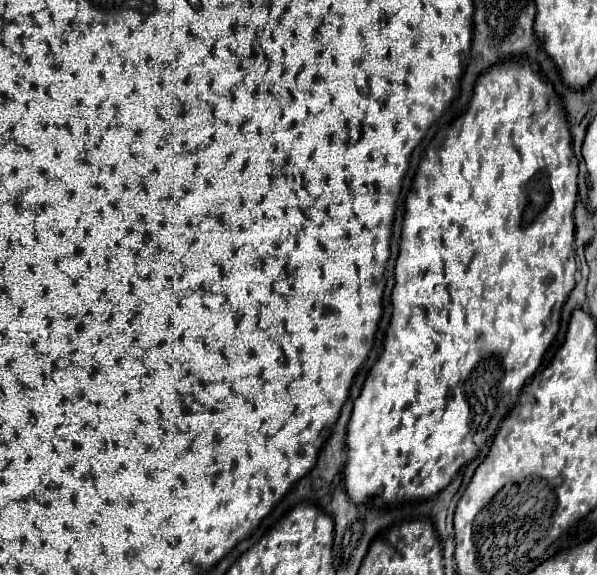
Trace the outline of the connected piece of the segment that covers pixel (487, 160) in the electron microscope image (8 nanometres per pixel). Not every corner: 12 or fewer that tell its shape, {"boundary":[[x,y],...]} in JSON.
{"boundary":[[523,60],[405,198],[351,502],[475,460],[575,286],[579,162]]}

